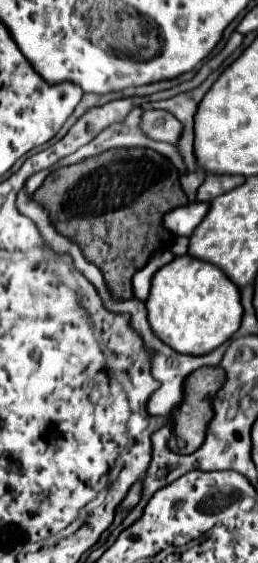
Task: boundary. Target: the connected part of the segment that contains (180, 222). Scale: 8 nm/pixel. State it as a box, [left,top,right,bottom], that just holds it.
[164,203,208,237]

